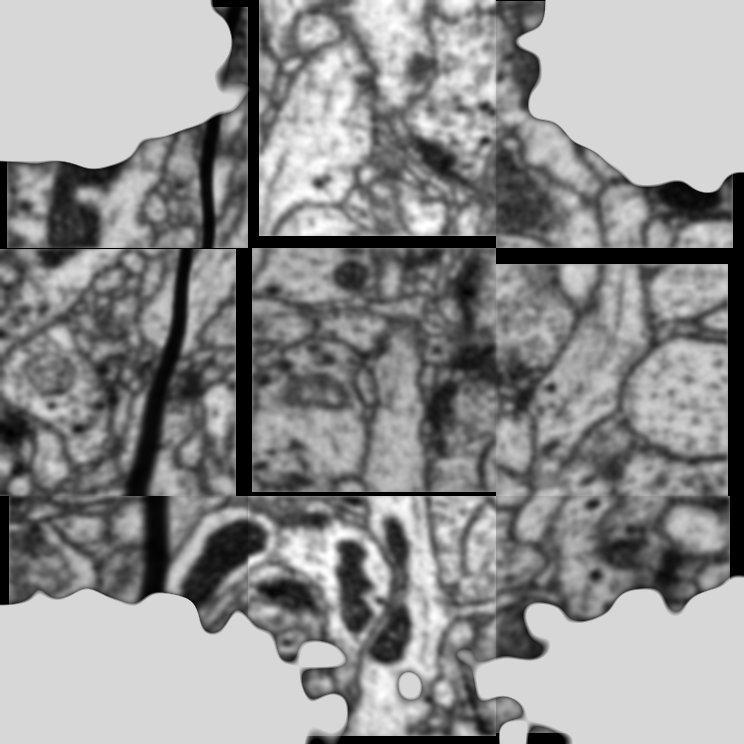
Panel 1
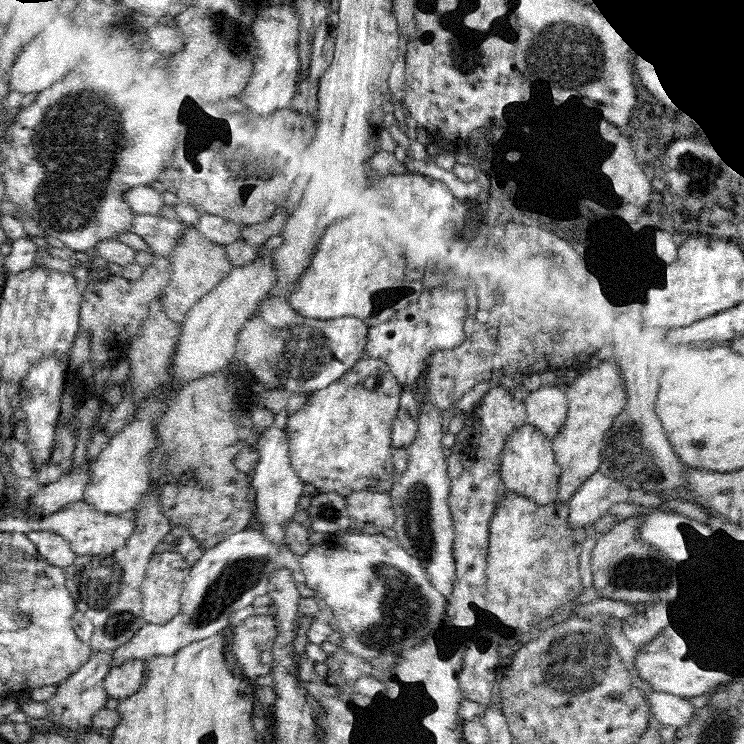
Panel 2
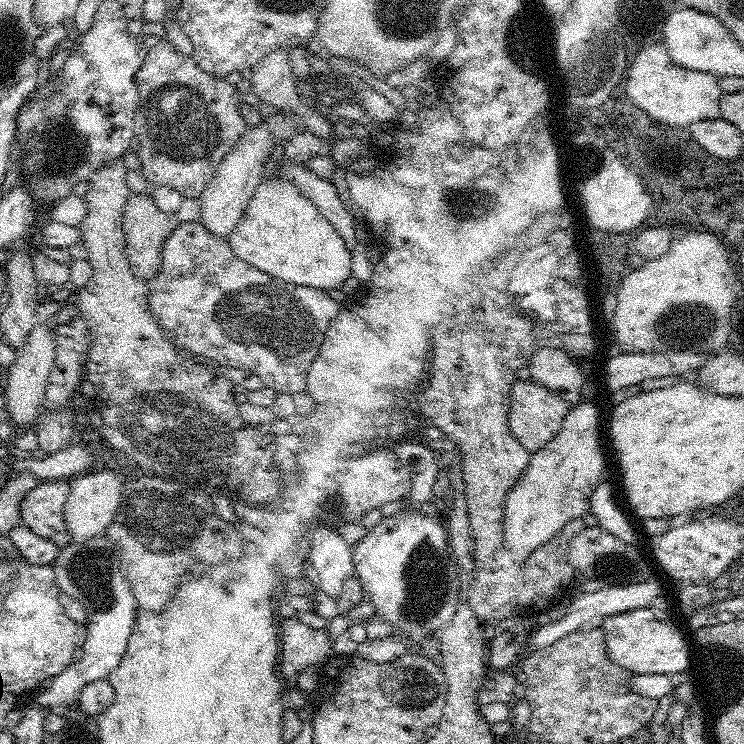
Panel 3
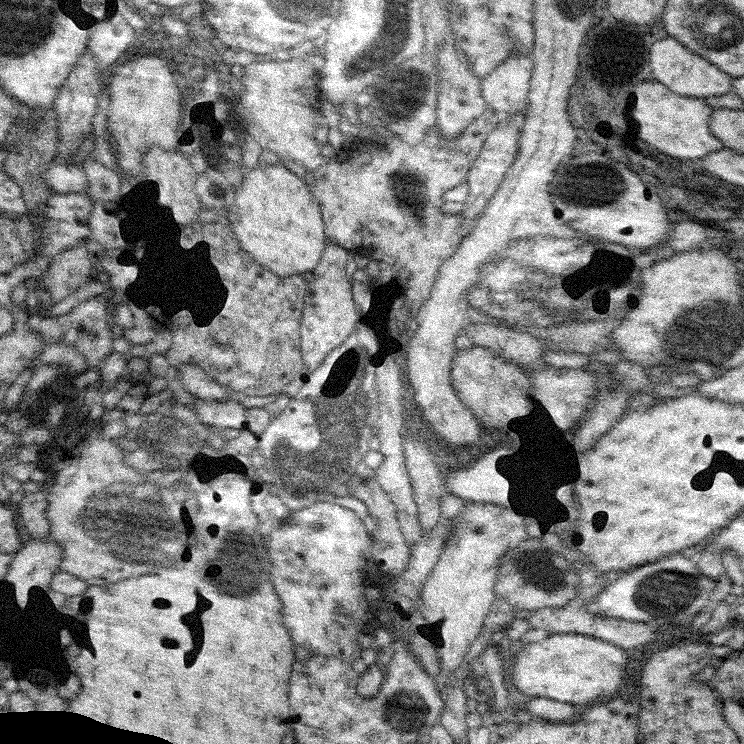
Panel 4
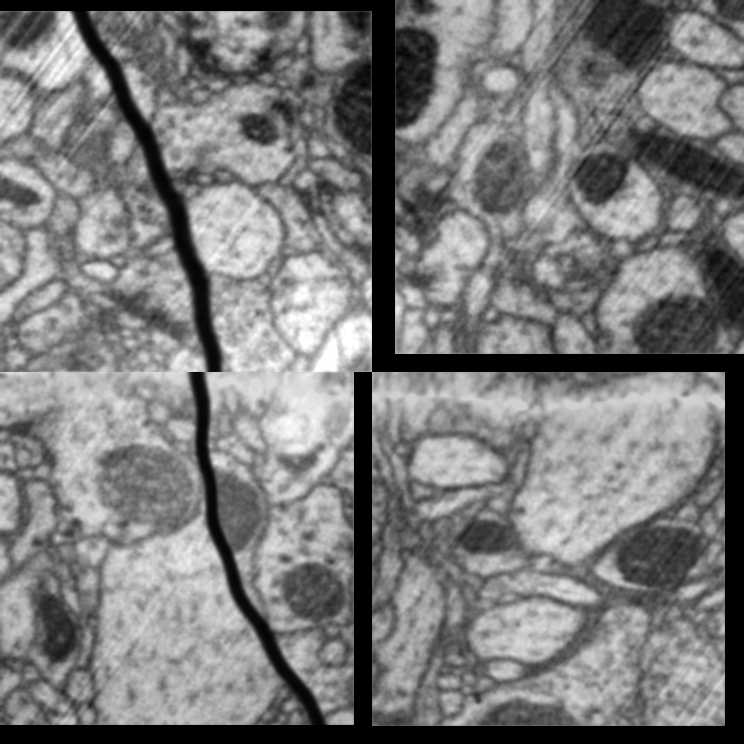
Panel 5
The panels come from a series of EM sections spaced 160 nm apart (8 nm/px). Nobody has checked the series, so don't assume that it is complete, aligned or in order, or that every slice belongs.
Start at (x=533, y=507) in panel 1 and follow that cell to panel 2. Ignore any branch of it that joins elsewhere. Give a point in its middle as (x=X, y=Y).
(x=590, y=502)

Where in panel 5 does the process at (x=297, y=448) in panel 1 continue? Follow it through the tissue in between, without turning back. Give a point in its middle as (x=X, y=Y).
(x=310, y=296)

